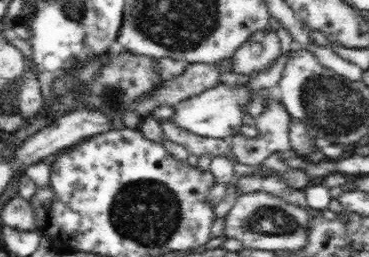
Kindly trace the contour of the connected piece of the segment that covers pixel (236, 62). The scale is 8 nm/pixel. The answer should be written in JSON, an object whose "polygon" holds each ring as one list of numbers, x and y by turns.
{"polygon":[[270,27,252,33,247,41,235,51,230,61,230,72,239,75,250,75,253,71,266,69,281,53,279,37]]}

